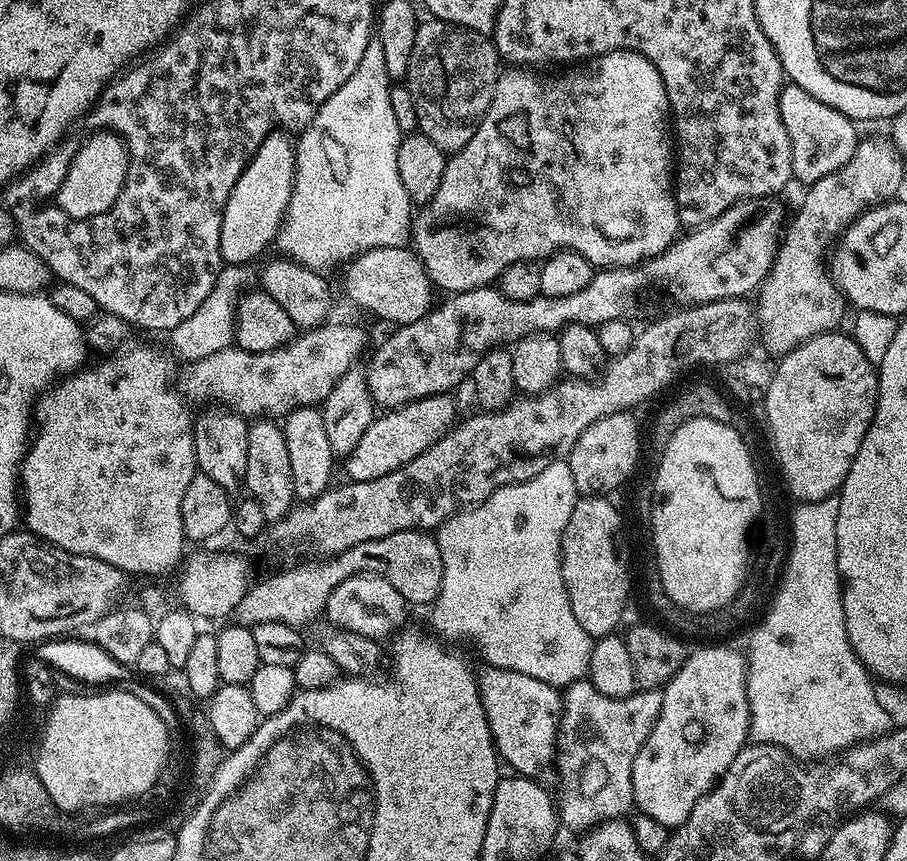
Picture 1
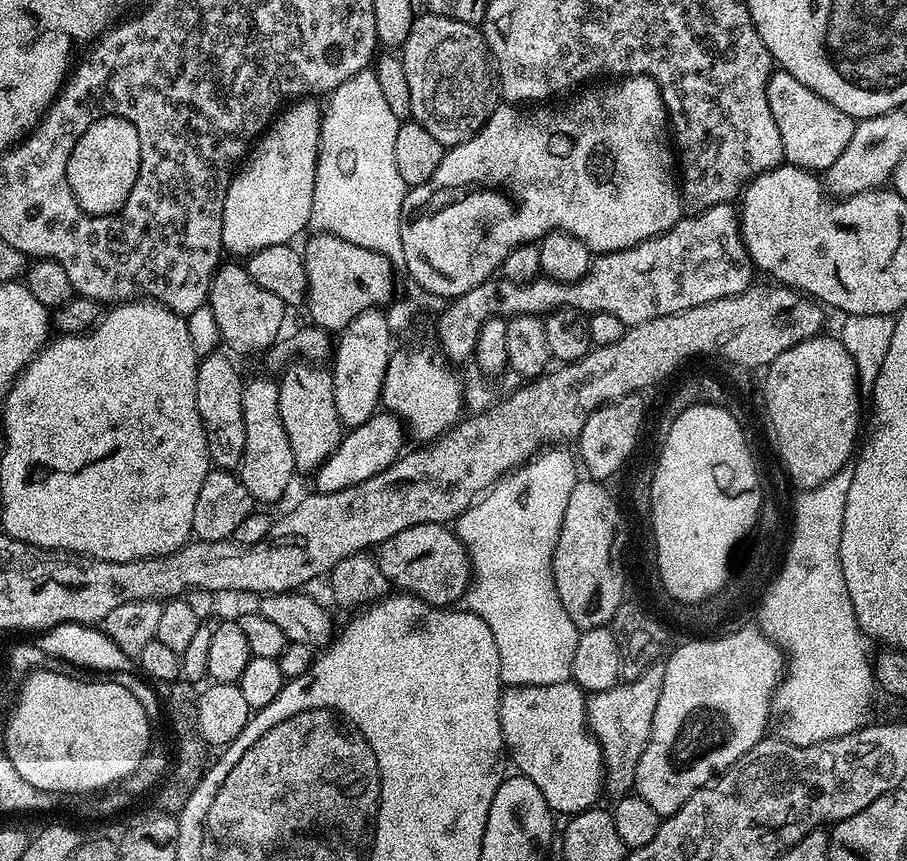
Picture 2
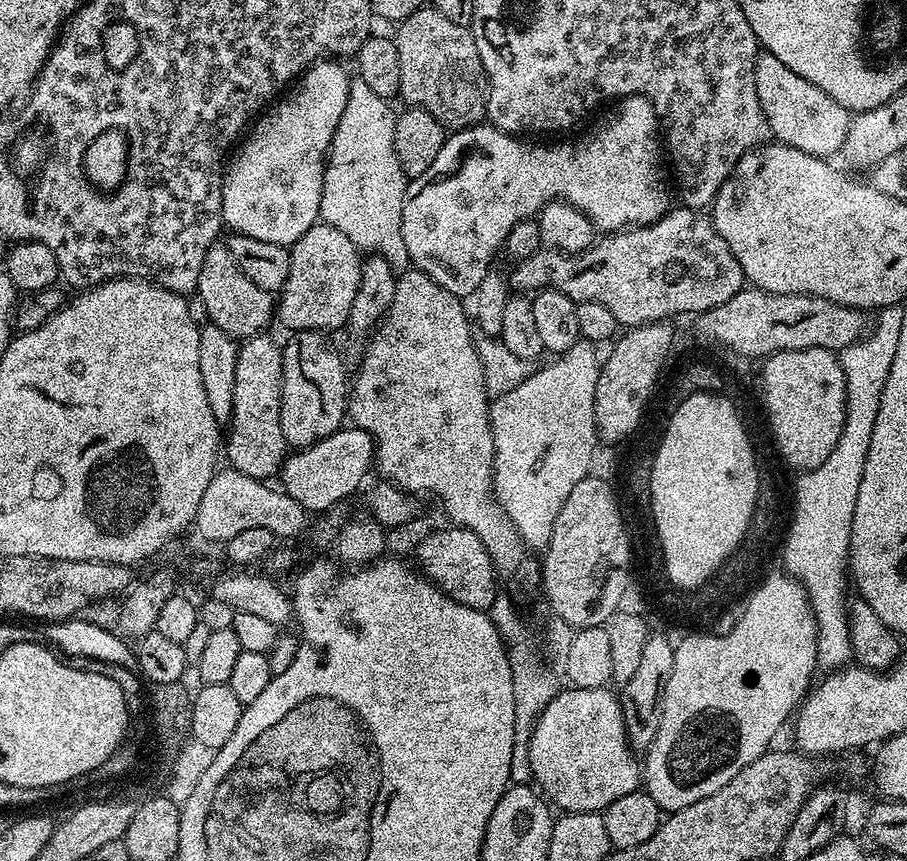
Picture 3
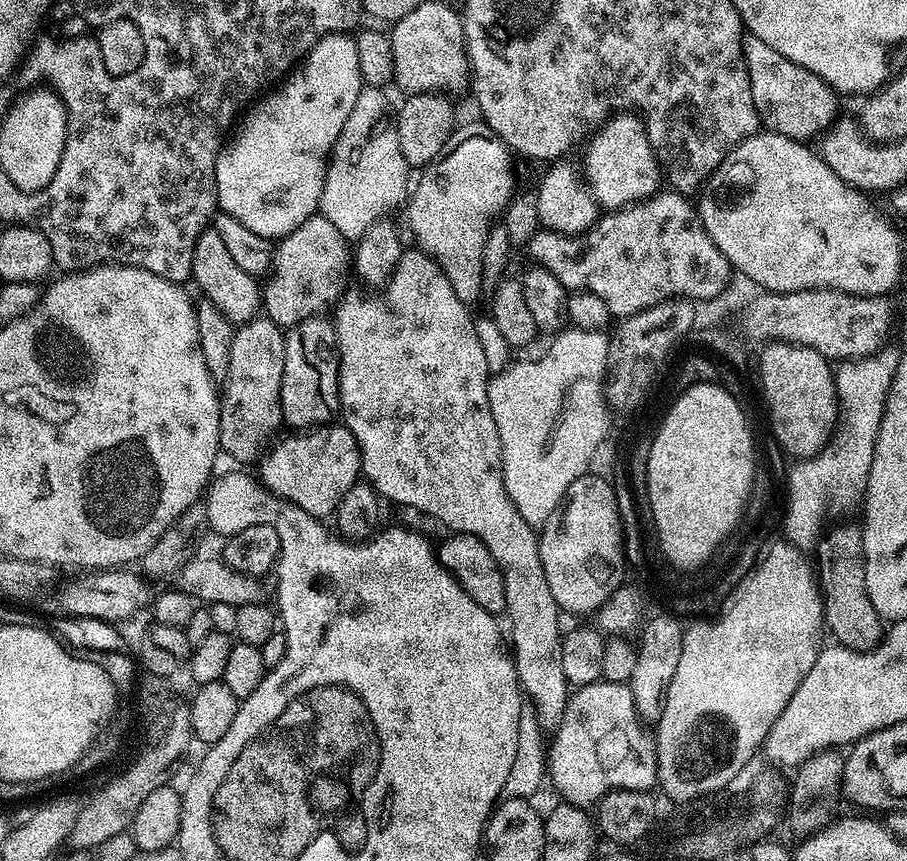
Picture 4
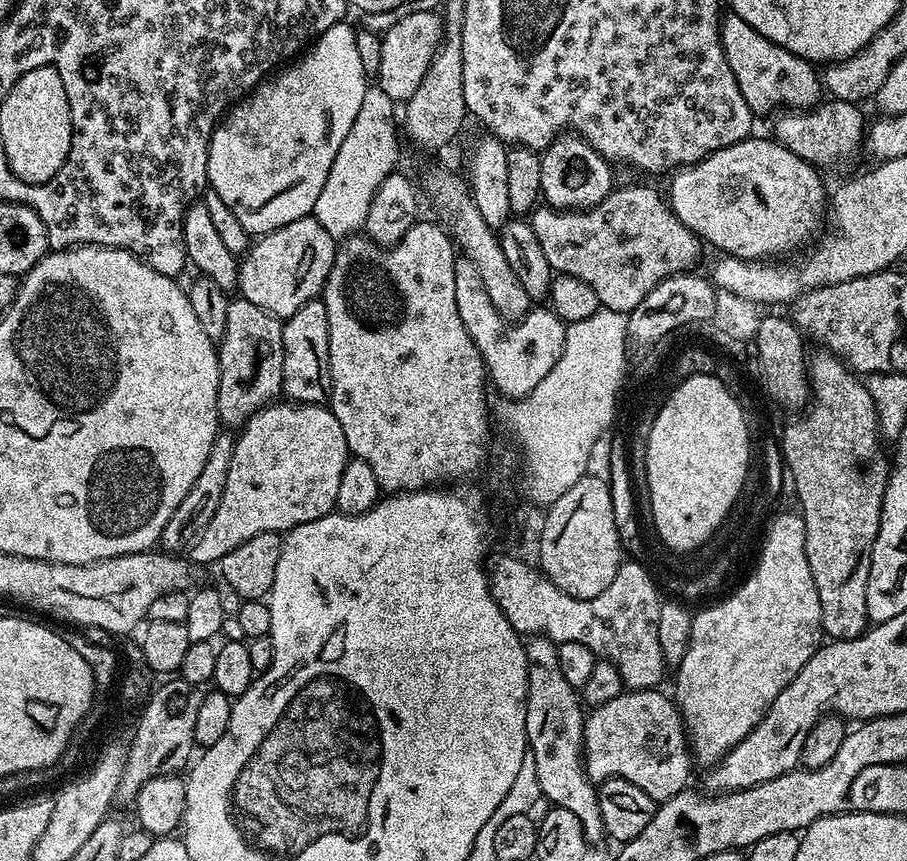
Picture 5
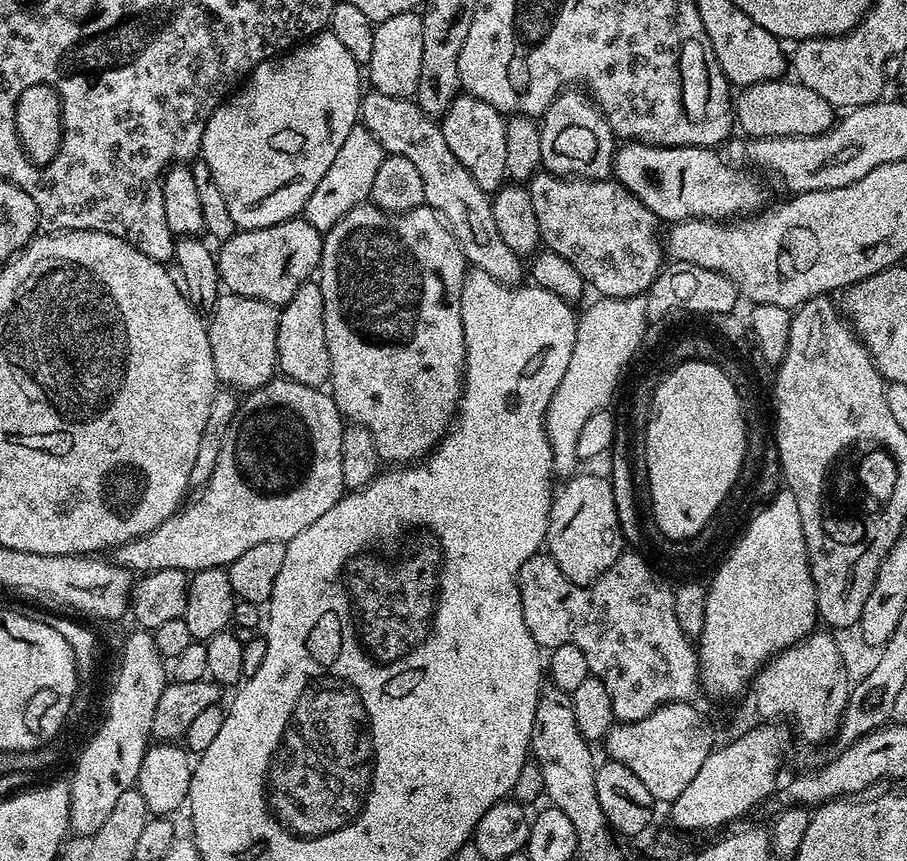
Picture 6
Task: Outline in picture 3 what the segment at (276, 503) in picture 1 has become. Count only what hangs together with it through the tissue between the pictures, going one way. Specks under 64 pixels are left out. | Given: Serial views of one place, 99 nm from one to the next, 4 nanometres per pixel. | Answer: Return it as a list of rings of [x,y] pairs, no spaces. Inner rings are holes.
[[[261,334],[259,336],[251,336],[249,340],[243,341],[240,344],[240,353],[238,354],[238,366],[234,370],[234,410],[232,411],[232,419],[227,421],[226,424],[226,456],[228,452],[227,463],[238,469],[242,474],[246,474],[255,480],[262,480],[265,482],[271,481],[271,476],[279,477],[281,475],[284,462],[290,455],[290,449],[286,438],[282,438],[282,358],[284,353],[279,343],[275,344],[274,341],[268,337],[268,334]]]

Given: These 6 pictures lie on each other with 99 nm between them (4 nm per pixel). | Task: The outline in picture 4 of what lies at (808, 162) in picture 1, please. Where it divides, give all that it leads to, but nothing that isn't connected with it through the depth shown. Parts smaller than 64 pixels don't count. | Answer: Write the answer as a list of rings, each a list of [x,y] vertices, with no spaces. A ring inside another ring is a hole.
[[[748,34],[744,37],[744,62],[746,74],[750,76],[750,95],[754,98],[754,110],[758,110],[758,118],[761,125],[769,132],[777,132],[791,140],[801,142],[811,141],[819,137],[825,129],[838,118],[836,112],[837,93],[818,74],[810,74],[806,66],[798,66],[798,62],[790,62],[790,58],[782,58],[778,50],[766,46],[762,38]]]

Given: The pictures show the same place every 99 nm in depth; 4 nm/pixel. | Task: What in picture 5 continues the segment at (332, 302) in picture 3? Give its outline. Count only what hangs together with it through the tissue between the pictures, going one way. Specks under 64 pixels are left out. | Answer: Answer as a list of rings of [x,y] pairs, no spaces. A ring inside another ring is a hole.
[[[303,216],[298,222],[290,222],[273,232],[263,233],[260,240],[251,245],[239,261],[240,273],[236,288],[239,295],[246,302],[254,302],[262,310],[266,310],[271,316],[287,318],[294,314],[306,302],[317,299],[324,291],[324,283],[334,266],[337,241],[312,216]]]

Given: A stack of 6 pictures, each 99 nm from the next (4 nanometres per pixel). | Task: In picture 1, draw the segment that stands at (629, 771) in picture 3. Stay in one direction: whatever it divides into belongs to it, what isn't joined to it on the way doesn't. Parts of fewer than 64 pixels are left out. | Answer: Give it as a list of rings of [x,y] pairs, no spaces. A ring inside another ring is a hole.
[[[491,666],[485,667],[485,672],[482,671],[478,676],[478,683],[480,685],[480,697],[482,698],[482,706],[486,710],[486,718],[488,719],[488,725],[490,726],[490,734],[492,735],[492,741],[496,744],[496,751],[503,763],[508,764],[513,773],[521,776],[531,776],[533,778],[543,777],[543,772],[548,767],[553,767],[554,761],[558,756],[558,733],[560,730],[560,714],[562,711],[562,696],[558,691],[557,685],[547,684],[546,682],[538,682],[538,678],[530,678],[530,674],[518,674],[518,670],[506,670],[505,668],[493,668]]]

